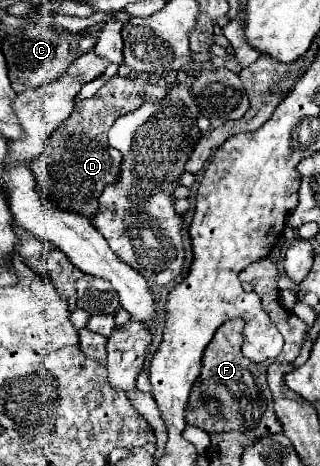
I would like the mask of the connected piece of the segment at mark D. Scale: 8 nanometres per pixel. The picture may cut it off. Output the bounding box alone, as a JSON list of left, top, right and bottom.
[30,77,166,219]

